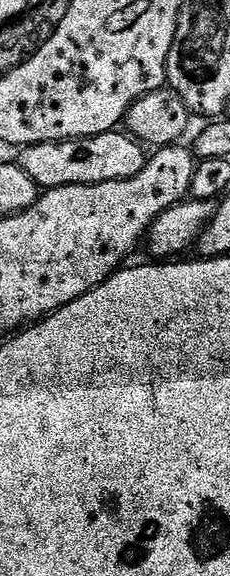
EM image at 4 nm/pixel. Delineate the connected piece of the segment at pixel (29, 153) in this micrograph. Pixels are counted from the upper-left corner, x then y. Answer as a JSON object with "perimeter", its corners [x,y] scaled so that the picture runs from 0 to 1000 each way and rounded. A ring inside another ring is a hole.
{"perimeter":[[[500,224],[378,241],[283,241],[274,248],[143,248],[135,255],[91,257],[87,288],[122,300],[122,307],[139,307],[139,314],[157,314],[170,326],[183,328],[309,325],[317,318],[448,318],[509,311],[570,311],[626,293],[643,262],[613,247],[561,233],[526,234],[522,229],[526,226]]]}

